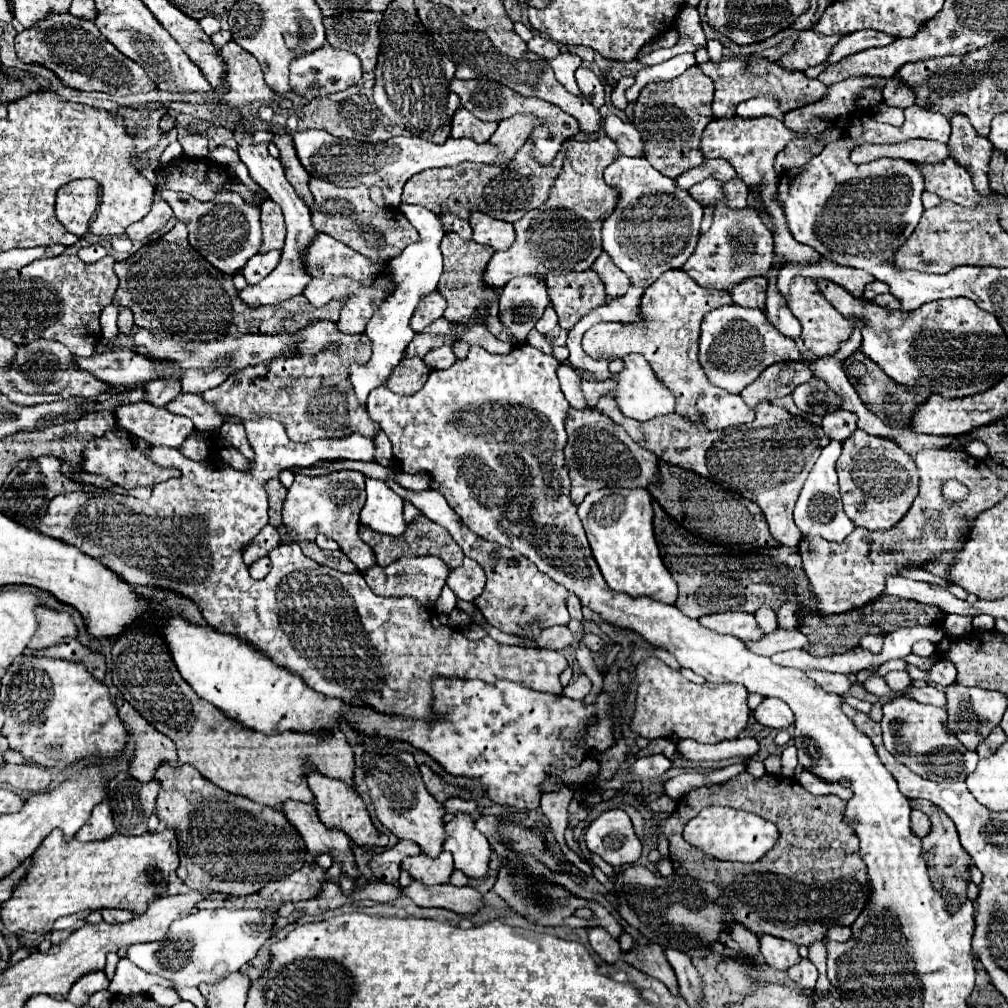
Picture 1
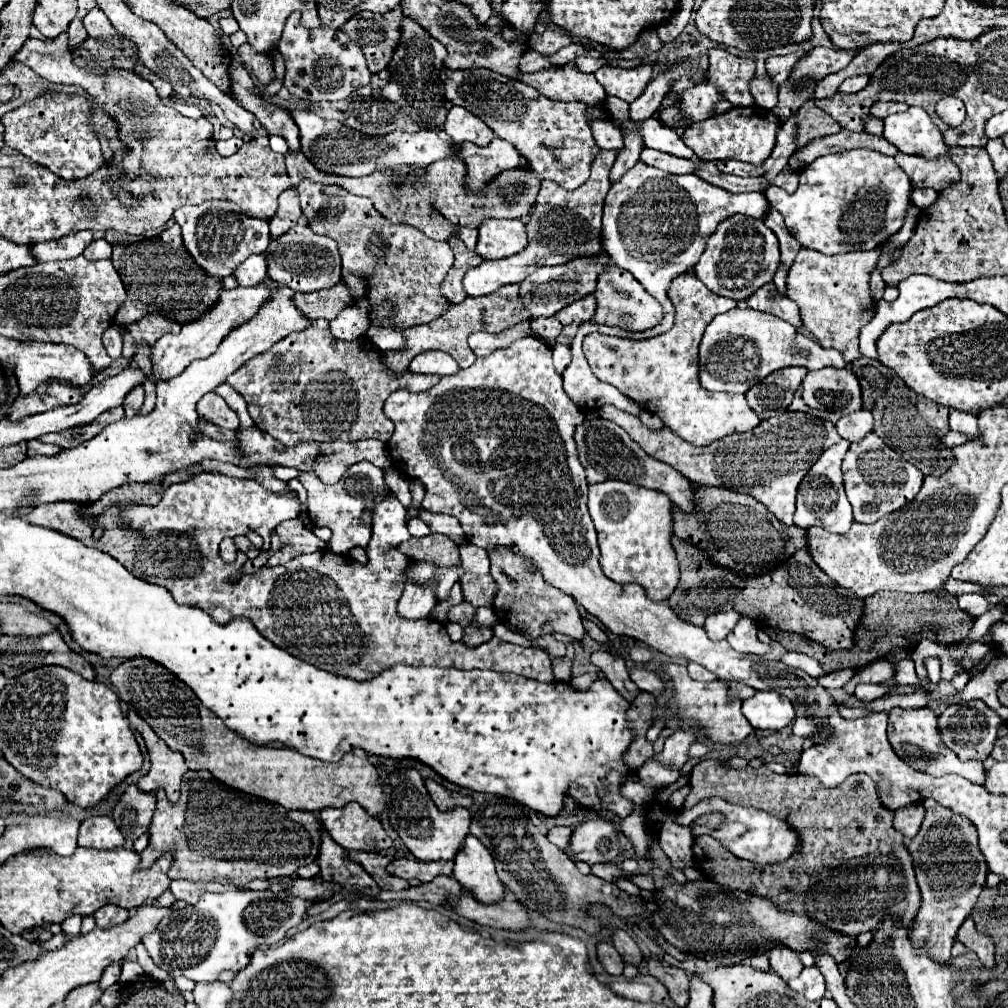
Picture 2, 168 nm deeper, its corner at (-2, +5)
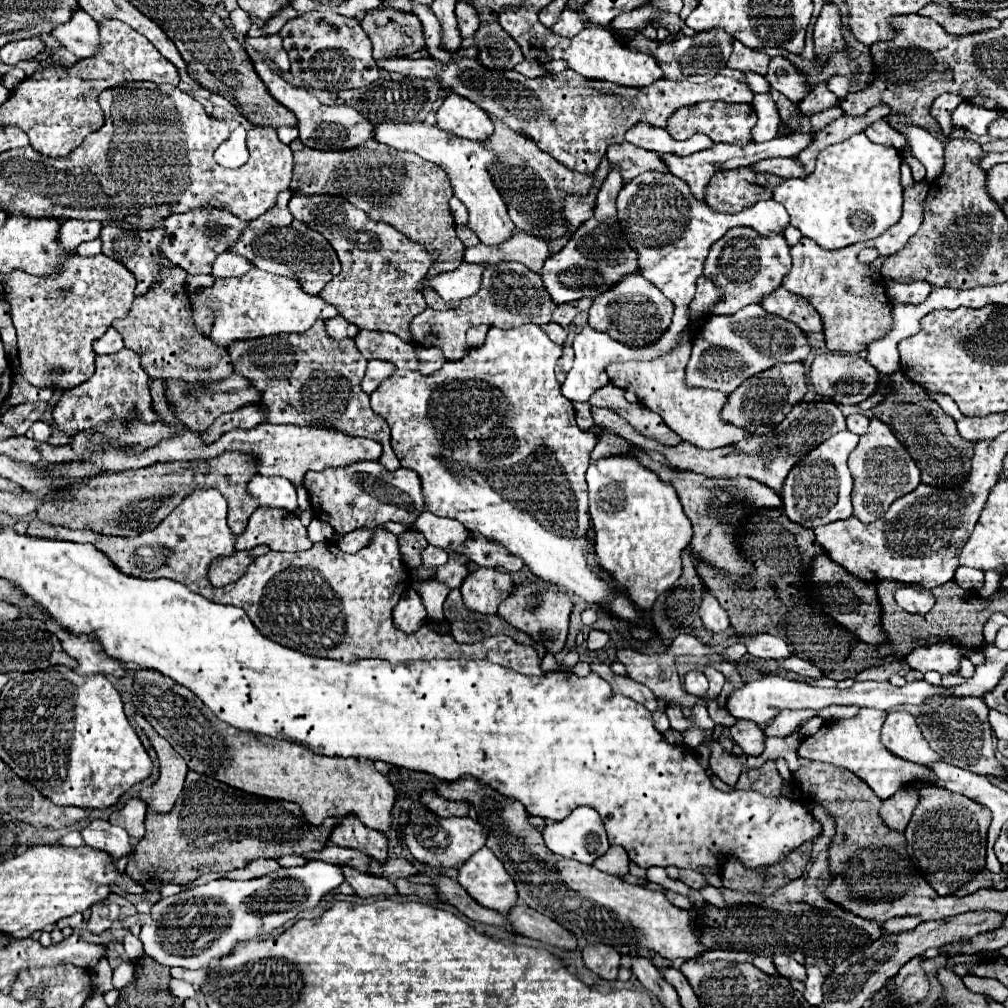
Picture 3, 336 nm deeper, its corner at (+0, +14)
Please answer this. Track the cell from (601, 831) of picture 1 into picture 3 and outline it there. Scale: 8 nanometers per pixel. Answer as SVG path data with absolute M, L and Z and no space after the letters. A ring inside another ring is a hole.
M580 806L568 818L564 818L560 822L554 822L554 824L548 824L542 830L542 836L544 836L546 846L554 854L560 854L564 858L574 858L574 860L578 860L582 864L592 864L596 858L600 858L610 848L602 818L588 806Z

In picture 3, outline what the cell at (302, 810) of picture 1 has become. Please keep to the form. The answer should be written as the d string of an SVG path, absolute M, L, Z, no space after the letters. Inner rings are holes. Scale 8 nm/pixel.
M352 866L340 868L344 874L344 880L354 888L354 892L360 898L374 898L374 896L394 896L396 886L386 878L374 878L372 874L364 874L354 870Z

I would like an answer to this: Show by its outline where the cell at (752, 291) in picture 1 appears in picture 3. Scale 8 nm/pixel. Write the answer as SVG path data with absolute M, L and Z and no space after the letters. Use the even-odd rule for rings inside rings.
M786 288L772 290L768 298L762 298L760 306L770 314L778 314L794 324L798 324L804 332L822 332L822 320L818 312L796 294L790 294Z

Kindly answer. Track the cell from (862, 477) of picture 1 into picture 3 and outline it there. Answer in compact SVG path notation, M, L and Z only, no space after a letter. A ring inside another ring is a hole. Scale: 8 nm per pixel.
M876 418L870 420L868 432L860 436L858 446L852 450L848 458L848 466L854 478L854 490L852 490L854 516L864 524L878 520L896 498L912 492L920 484L918 466L906 452L906 448L890 432L890 428Z

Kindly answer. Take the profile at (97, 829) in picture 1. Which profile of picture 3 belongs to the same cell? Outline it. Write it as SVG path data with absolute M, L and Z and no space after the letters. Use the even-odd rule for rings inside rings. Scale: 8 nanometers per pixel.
M92 820L86 828L80 830L84 844L108 852L114 860L126 856L132 850L130 836L120 826L110 824L108 820Z

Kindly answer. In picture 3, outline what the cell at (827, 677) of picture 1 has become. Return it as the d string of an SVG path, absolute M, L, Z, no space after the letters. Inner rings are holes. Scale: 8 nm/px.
M758 634L754 640L746 642L748 652L756 658L788 658L792 656L792 650L788 646L788 642L780 636L772 636L772 634Z

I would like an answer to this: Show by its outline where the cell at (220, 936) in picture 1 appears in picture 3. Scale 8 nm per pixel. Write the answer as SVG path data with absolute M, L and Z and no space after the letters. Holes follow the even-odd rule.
M310 860L304 866L282 868L280 872L266 874L262 878L252 878L252 880L218 878L208 884L208 890L206 888L202 892L188 890L188 892L180 892L176 896L158 900L150 910L152 924L142 926L140 940L144 944L144 952L160 964L200 970L200 968L206 968L214 958L224 958L226 954L230 954L238 942L252 940L256 936L266 936L274 932L276 928L282 928L300 910L314 908L324 894L338 888L342 882L344 882L344 876L340 868L334 864L326 864L322 860Z

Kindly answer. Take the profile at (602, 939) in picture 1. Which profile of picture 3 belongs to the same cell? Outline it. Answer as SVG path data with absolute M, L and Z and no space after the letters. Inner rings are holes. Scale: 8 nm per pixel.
M588 944L582 950L582 958L586 968L596 972L604 980L616 980L620 968L620 954L612 946L606 944Z

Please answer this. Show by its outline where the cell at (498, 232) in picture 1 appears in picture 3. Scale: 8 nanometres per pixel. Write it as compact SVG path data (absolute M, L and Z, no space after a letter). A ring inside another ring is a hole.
M514 228L514 238L508 238L502 246L486 246L480 242L478 246L468 248L464 252L466 262L498 264L498 262L514 260L514 262L526 264L534 272L540 272L548 256L550 256L548 244L542 238L534 238L532 234L520 232L518 228Z

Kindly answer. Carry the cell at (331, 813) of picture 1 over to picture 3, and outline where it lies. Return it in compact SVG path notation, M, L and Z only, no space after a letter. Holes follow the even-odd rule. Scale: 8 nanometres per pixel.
M348 814L346 818L342 818L338 826L334 826L330 840L342 848L358 848L380 862L384 862L388 854L386 834L378 830L370 830L368 826L362 826L362 822L354 818L354 814Z

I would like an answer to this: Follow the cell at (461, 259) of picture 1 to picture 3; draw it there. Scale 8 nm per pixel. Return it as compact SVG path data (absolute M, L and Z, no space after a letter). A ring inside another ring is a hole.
M480 324L480 326L474 326L468 330L468 346L470 348L478 348L484 338L486 338L486 332L488 332L488 326L486 324Z

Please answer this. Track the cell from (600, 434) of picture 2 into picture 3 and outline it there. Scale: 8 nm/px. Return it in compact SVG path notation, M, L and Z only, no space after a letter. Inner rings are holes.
M594 426L590 428L598 442L596 448L590 454L590 462L598 462L602 458L608 456L634 456L638 458L646 468L650 468L660 480L668 482L674 486L682 506L684 506L684 514L688 516L688 520L692 522L694 528L694 536L690 542L690 548L706 562L710 562L716 568L722 568L726 574L730 574L734 578L734 582L740 582L740 578L748 572L748 564L744 562L744 558L738 554L736 546L734 546L734 536L738 532L738 526L744 522L746 516L750 516L754 510L764 508L764 506L782 506L782 500L778 494L774 494L774 490L770 490L768 486L752 480L752 478L706 478L702 474L694 474L688 470L676 470L676 468L668 468L660 462L656 462L650 454L646 454L642 448L626 442L624 438L618 438L618 434L610 434L610 430Z

